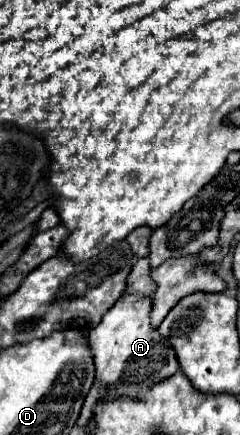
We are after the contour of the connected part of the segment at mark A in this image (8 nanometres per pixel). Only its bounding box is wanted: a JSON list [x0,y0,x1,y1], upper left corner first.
[90,295,180,397]

